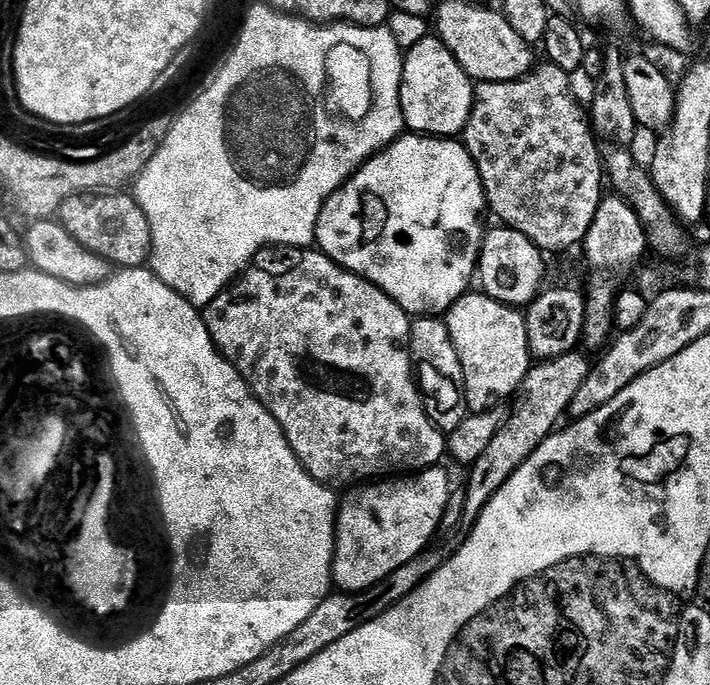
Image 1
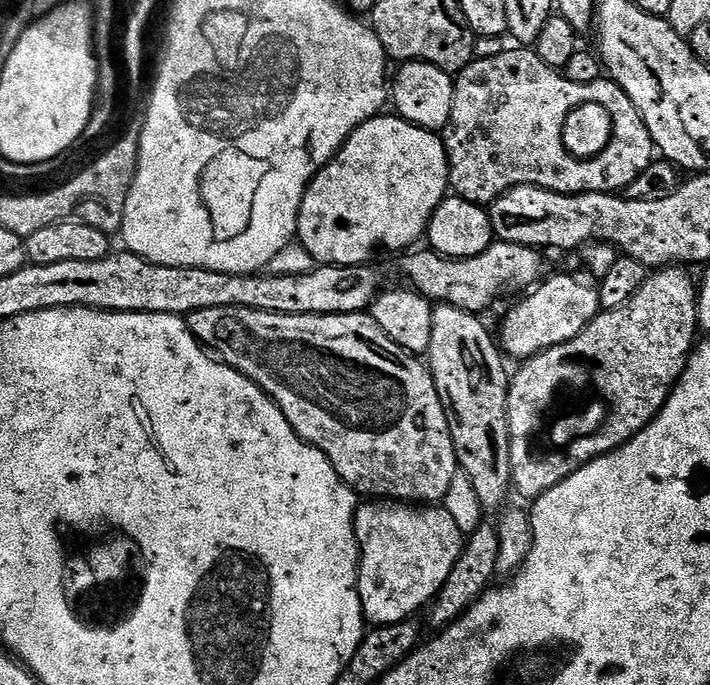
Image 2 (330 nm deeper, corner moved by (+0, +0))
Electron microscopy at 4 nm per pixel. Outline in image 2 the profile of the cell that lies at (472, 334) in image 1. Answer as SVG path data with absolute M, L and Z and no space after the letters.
M550 276L535 290L529 291L521 304L509 310L500 336L498 332L498 344L505 357L513 356L516 362L523 362L562 342L570 342L570 338L577 336L595 316L600 315L600 294L591 283L583 284L572 276Z

